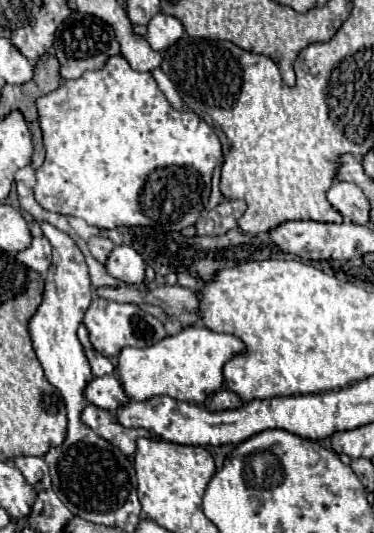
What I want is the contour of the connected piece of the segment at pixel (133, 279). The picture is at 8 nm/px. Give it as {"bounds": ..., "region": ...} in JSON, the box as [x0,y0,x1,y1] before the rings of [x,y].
{"bounds":[106,245,144,285],"region":[[[120,245],[114,247],[110,259],[106,261],[106,269],[112,277],[128,283],[128,285],[140,285],[144,281],[144,259],[138,251],[132,247]]]}

